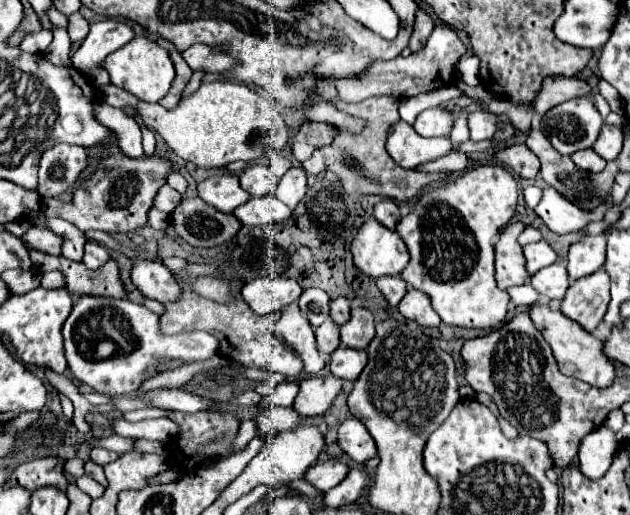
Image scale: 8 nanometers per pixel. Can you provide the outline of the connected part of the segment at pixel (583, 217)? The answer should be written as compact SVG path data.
M546 187L542 201L536 205L536 215L554 233L572 233L576 227L584 227L586 221L600 221L612 207L612 199L602 201L596 209L586 211L560 195L554 187Z

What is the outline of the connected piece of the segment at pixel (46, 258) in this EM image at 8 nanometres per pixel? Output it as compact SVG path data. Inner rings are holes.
M30 251L30 257L34 265L42 271L54 271L58 269L66 285L64 289L68 293L74 293L78 297L88 295L88 297L114 297L114 299L128 299L124 283L120 279L120 267L114 259L108 259L102 267L98 269L88 269L82 261L70 261L62 255L42 255L38 251Z

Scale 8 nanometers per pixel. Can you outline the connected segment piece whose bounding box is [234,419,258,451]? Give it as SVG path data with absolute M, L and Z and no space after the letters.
M246 419L246 421L242 421L242 423L240 423L238 439L234 441L236 451L238 451L238 449L242 449L250 439L254 439L254 437L256 437L256 429L258 429L258 425L256 425L256 421L252 421L252 419Z

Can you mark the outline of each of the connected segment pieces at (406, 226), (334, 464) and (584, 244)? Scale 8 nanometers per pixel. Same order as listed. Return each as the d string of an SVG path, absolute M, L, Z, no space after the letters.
M474 165L452 179L428 187L414 205L414 211L402 217L396 225L396 233L408 247L410 261L402 271L402 279L414 289L430 295L432 307L446 325L456 327L494 327L506 317L508 293L496 287L494 281L494 245L492 237L510 223L516 213L518 181L514 173L502 165Z
M330 459L330 461L324 461L324 463L316 463L308 469L306 473L306 481L312 483L318 491L326 493L328 489L336 487L348 473L348 465L342 463L342 461L336 461L336 459Z
M606 231L594 237L582 237L568 251L568 275L572 279L586 277L598 271L606 261Z

